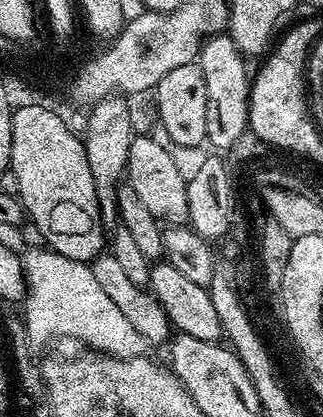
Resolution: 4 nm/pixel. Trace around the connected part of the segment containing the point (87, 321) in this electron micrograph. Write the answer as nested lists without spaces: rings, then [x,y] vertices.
[[[27,248],[21,257],[25,279],[21,319],[32,343],[47,342],[50,338],[76,338],[84,347],[115,358],[138,358],[148,353],[148,343],[125,320],[117,304],[109,300],[101,284],[97,284],[88,263],[69,260],[69,256],[61,256],[50,248]]]

